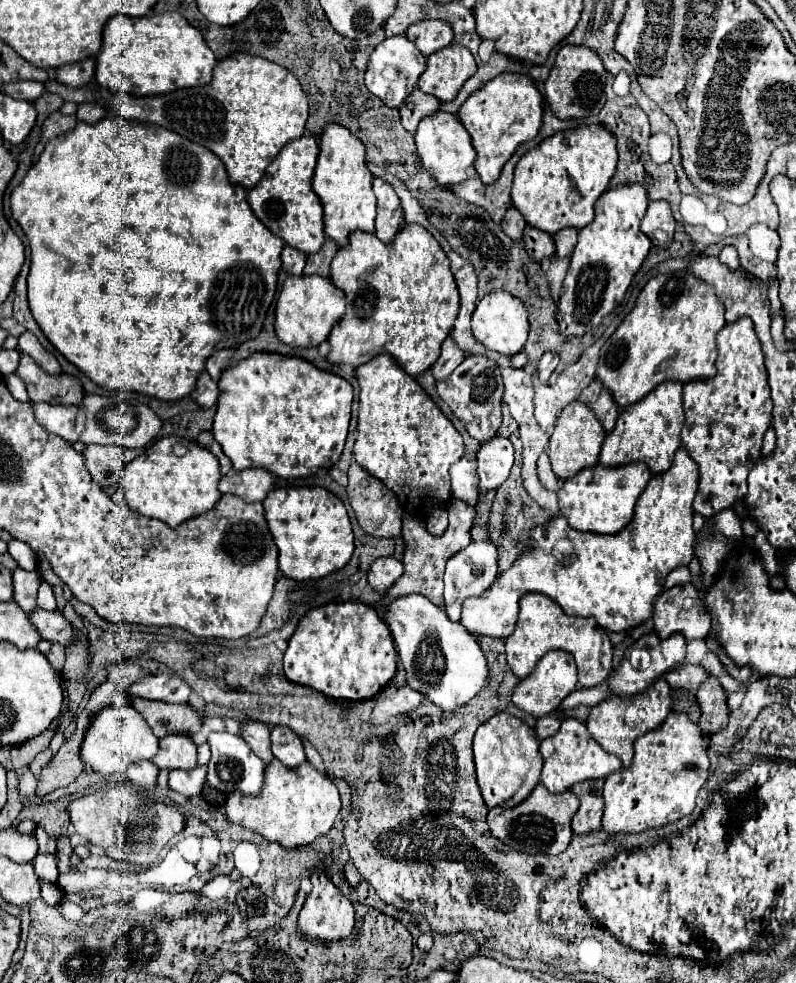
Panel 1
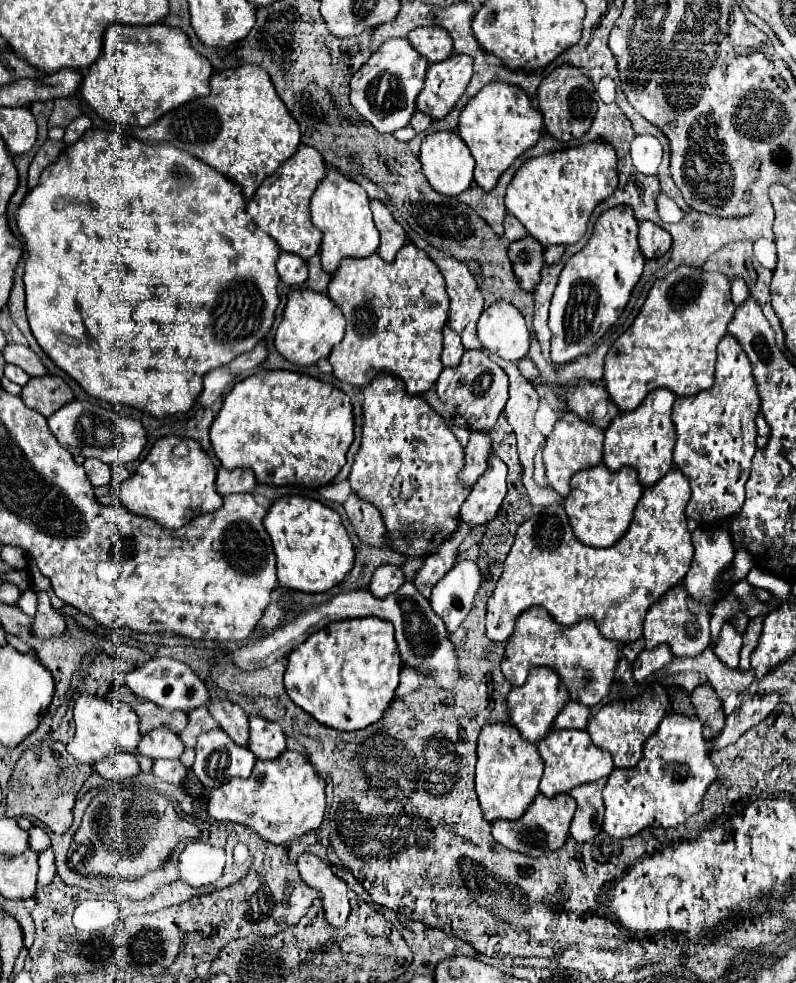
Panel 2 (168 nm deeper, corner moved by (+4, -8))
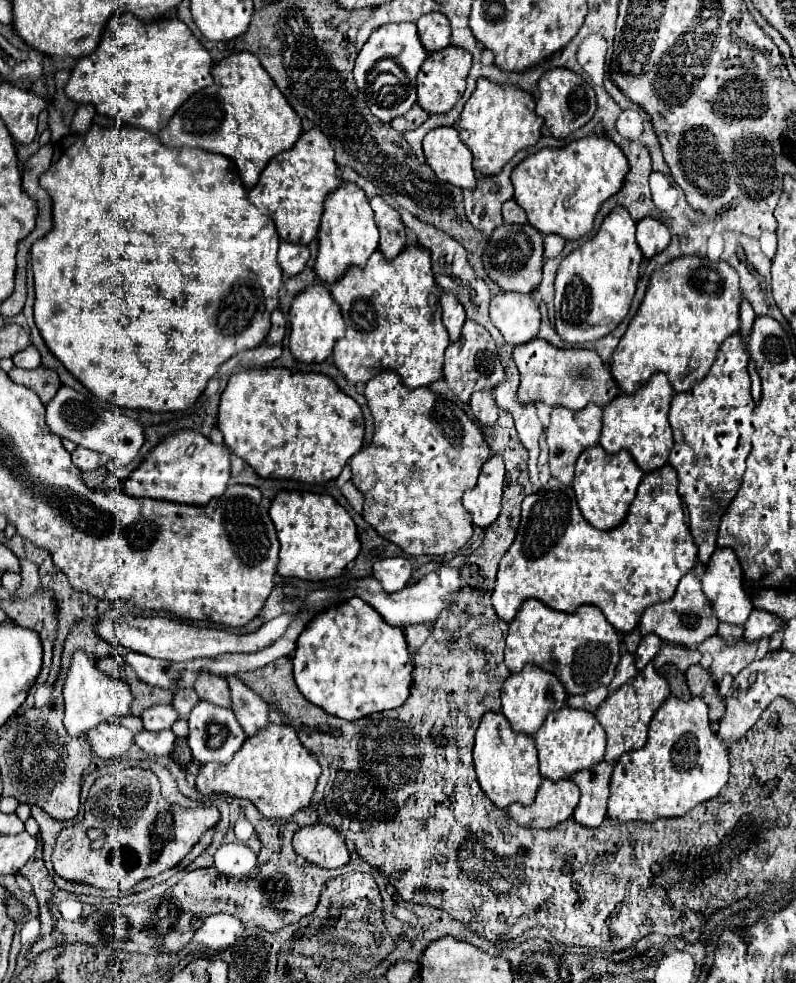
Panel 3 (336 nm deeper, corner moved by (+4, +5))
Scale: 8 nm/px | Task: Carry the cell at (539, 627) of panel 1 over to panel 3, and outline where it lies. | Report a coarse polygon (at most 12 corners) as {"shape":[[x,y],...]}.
{"shape":[[529,599],[505,665],[555,673],[569,695],[611,683],[619,633],[595,605]]}

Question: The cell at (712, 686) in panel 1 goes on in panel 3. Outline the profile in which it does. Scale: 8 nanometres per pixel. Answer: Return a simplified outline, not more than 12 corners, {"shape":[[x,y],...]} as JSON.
{"shape":[[701,665],[685,671],[691,695],[705,699],[717,723],[725,703],[711,673]]}

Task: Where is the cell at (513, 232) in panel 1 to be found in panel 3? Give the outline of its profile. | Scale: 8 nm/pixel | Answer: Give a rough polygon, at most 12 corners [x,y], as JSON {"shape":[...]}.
{"shape":[[515,199],[503,205],[507,223],[527,223],[527,215]]}

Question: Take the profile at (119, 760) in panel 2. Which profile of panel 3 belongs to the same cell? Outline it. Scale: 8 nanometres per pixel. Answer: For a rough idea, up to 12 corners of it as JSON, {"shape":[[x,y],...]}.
{"shape":[[119,721],[87,731],[95,755],[113,759],[131,747],[133,733]]}

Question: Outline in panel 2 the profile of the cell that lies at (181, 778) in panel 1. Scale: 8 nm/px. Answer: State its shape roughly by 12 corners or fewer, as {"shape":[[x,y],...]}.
{"shape":[[153,762],[153,774],[181,786],[187,768],[181,762]]}

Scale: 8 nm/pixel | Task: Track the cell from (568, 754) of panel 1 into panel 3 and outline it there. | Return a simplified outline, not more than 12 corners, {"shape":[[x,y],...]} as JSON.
{"shape":[[561,707],[533,739],[551,781],[597,765],[605,731],[595,715]]}

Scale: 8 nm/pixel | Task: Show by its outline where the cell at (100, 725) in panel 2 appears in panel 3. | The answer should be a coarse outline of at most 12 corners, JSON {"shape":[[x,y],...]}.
{"shape":[[75,651],[63,683],[65,729],[85,735],[131,711],[127,683]]}

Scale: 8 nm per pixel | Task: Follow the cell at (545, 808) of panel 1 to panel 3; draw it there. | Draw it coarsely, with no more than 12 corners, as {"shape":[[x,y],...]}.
{"shape":[[543,779],[537,799],[513,803],[519,825],[541,829],[569,819],[579,805],[571,779]]}

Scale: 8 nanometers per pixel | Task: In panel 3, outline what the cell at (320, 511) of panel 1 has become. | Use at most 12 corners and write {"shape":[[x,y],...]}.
{"shape":[[281,491],[281,577],[341,577],[361,551],[329,495]]}

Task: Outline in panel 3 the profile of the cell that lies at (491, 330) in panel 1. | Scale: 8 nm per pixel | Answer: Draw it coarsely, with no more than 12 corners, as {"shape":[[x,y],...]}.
{"shape":[[497,293],[491,321],[511,347],[539,333],[527,293]]}

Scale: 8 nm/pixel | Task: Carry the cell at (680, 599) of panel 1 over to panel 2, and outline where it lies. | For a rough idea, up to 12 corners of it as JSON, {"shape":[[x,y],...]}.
{"shape":[[681,586],[647,612],[647,648],[697,656],[711,642],[709,610]]}

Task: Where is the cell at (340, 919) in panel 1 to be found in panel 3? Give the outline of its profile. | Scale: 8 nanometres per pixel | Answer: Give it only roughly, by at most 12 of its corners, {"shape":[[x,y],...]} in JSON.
{"shape":[[323,821],[299,827],[299,857],[335,869],[349,863],[345,839]]}

